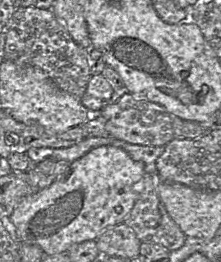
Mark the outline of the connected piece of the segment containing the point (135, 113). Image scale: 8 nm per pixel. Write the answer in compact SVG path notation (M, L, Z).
M128 92L115 103L109 102L101 110L106 120L105 128L108 136L131 144L146 146L165 146L176 138L173 128L173 115L160 104L137 97Z

